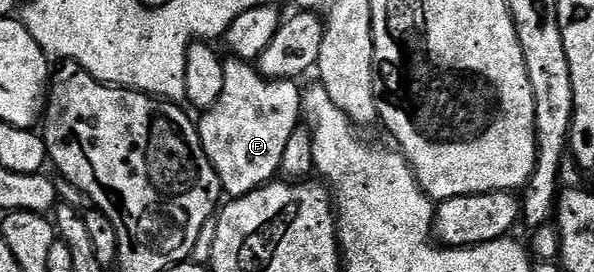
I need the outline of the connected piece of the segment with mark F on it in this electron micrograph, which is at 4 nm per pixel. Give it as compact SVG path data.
M228 59L224 63L225 86L221 90L221 98L217 103L198 117L197 127L201 146L213 166L217 170L217 178L221 182L223 192L228 197L244 196L253 190L272 183L280 175L281 158L285 158L285 146L289 138L293 138L293 130L300 127L303 97L300 85L294 80L268 80L260 74L254 63L246 60Z

